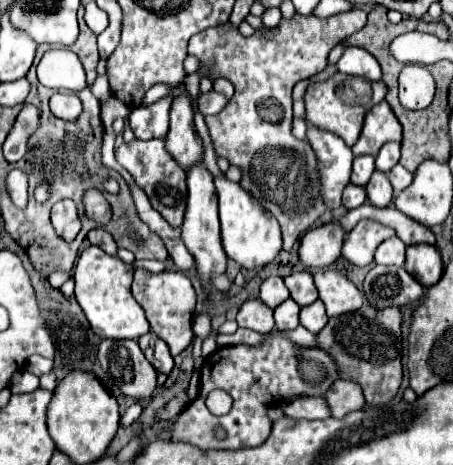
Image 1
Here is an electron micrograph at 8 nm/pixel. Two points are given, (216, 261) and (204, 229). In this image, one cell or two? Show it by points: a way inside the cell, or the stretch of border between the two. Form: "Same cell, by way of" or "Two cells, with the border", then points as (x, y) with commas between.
Same cell, by way of (208, 244)

